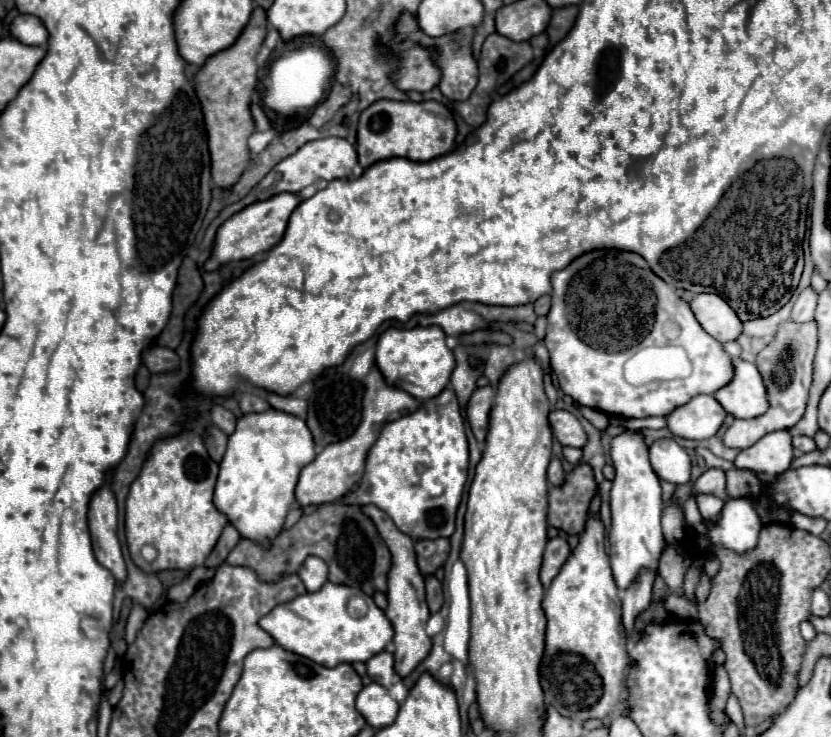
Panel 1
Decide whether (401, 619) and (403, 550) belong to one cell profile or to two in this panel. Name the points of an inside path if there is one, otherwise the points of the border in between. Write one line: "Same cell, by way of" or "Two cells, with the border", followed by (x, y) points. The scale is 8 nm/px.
Same cell, by way of (399, 609)

